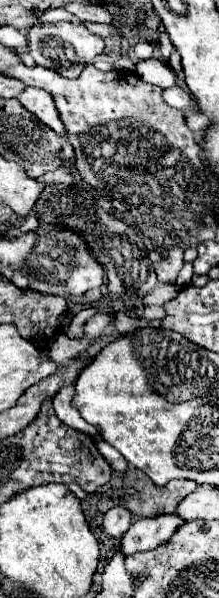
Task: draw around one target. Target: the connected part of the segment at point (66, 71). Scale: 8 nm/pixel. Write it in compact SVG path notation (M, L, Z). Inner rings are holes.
M69 22L31 26L29 36L27 36L27 44L29 44L29 52L31 52L33 60L37 62L37 66L55 70L57 74L61 74L65 78L77 78L81 74L81 70L87 64L91 64L93 58L99 56L105 48L101 36L89 32L85 26L75 26Z

